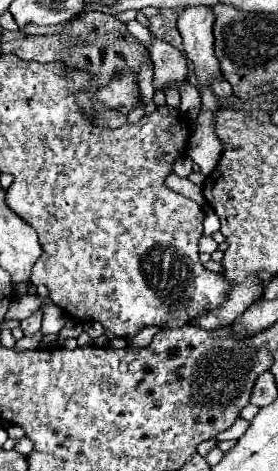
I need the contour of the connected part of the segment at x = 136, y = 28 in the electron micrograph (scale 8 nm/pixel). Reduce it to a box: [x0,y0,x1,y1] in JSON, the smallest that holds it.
[127,19,153,47]

